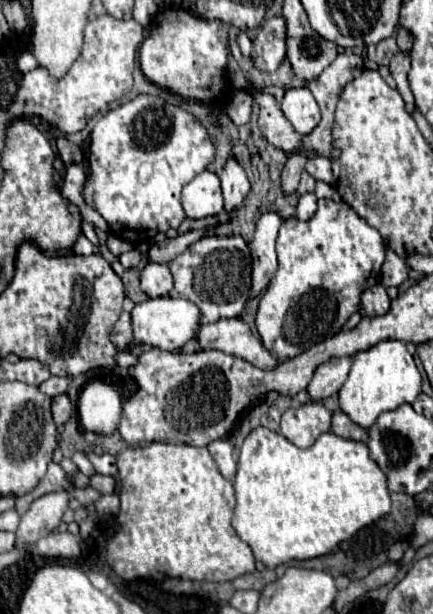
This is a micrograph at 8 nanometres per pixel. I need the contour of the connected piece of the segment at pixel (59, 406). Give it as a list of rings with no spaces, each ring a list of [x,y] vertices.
[[[57,395],[57,397],[53,399],[53,403],[51,403],[51,413],[53,413],[53,421],[55,421],[55,425],[57,425],[59,429],[61,429],[63,423],[69,419],[71,409],[73,409],[73,405],[71,405],[71,401],[69,401],[67,395]]]

